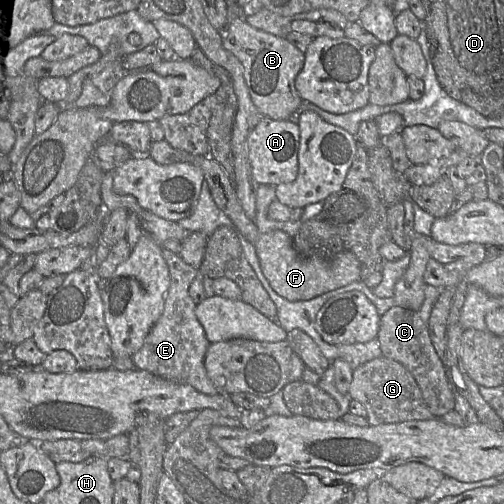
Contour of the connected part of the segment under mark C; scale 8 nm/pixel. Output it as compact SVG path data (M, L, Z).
M400 306L391 307L380 318L377 339L382 356L401 363L413 375L425 404L435 417L441 418L455 408L455 397L446 377L445 367L430 338L429 321L424 321L418 311Z

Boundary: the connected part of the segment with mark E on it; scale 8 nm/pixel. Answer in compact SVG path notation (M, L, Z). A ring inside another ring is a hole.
M161 248L168 266L170 284L165 294L163 312L147 334L143 345L132 356L135 367L170 381L189 384L196 390L215 395L218 390L207 375L204 358L210 342L195 315L196 304L188 290L197 274L197 269L184 262L178 254Z

